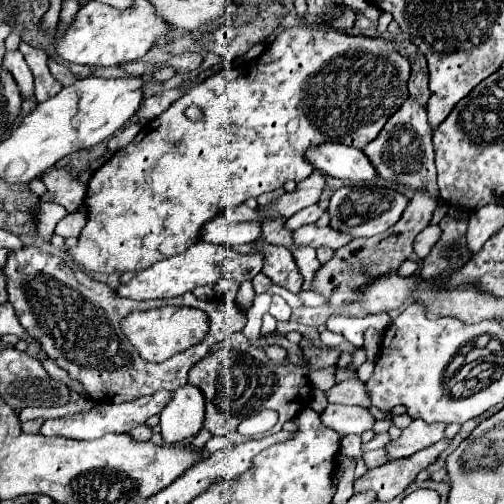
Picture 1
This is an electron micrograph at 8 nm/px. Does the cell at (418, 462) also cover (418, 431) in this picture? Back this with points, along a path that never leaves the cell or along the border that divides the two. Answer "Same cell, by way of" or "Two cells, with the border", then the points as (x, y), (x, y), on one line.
Two cells, with the border (390, 459), (408, 458), (415, 454), (415, 452), (419, 452), (419, 450), (433, 446), (433, 444), (436, 444), (445, 437)

